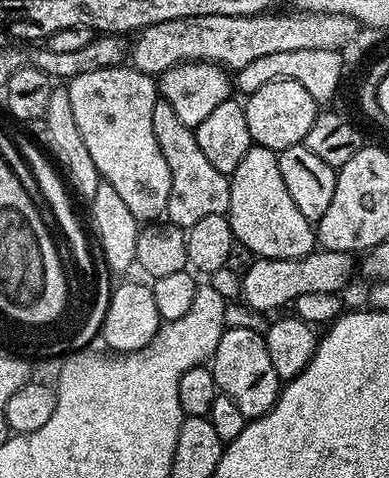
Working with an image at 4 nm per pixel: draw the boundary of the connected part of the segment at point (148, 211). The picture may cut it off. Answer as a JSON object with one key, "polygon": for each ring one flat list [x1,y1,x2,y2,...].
{"polygon":[[132,66,88,70,88,74,69,80,68,98,72,98,80,138,96,162,99,177,120,194,139,222,157,221,166,211,168,194,172,194,172,174,152,131,152,106,160,98,155,77]]}

